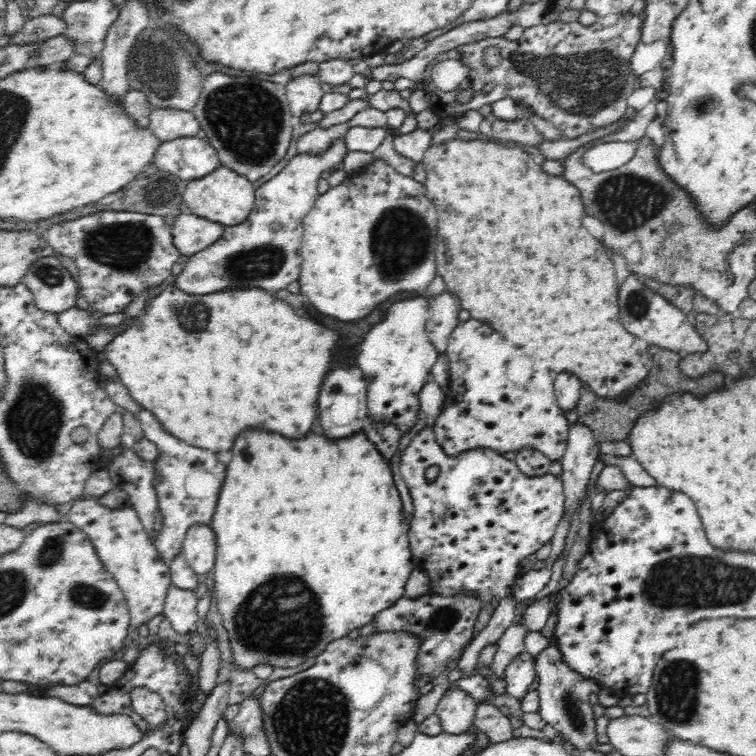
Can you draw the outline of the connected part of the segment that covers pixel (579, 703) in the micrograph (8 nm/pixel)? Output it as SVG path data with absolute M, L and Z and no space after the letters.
M548 644L535 657L536 673L538 675L539 692L539 713L541 717L554 726L557 731L558 739L566 739L570 741L578 750L592 749L596 740L596 718L590 705L590 694L598 692L601 688L597 681L588 682L588 679L582 675L578 675L563 660L562 653L556 645Z

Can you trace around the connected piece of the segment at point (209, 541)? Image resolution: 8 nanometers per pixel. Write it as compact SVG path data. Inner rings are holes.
M195 524L186 531L182 552L196 574L213 570L216 550L216 535L210 524Z

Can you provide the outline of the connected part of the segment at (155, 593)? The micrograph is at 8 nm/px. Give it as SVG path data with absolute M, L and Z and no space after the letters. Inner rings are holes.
M97 497L78 498L68 507L64 517L88 535L99 559L122 589L131 615L131 629L138 631L141 625L163 614L167 592L172 585L171 574L134 507L126 504L110 508L102 505Z

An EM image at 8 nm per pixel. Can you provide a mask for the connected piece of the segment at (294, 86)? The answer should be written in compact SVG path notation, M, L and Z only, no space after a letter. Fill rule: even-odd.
M319 74L292 77L285 87L290 110L297 121L306 113L317 110L324 94Z

